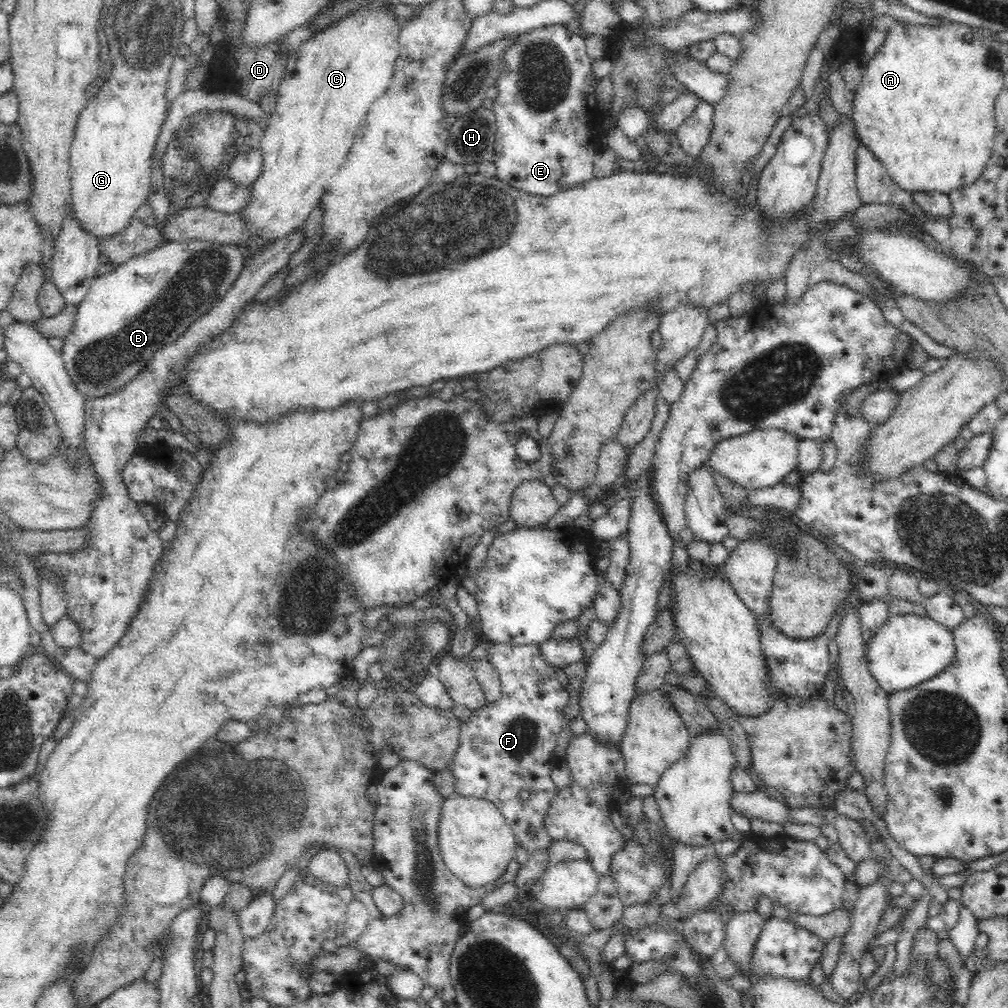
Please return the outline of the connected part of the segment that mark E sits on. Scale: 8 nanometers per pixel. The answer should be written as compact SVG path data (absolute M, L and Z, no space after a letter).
M561 25L522 33L519 42L511 45L502 64L506 72L495 84L499 93L492 108L497 121L492 162L500 182L526 194L552 196L595 177L592 160L600 149L603 120L610 117L610 111L600 108L596 101L598 80L592 74L592 61L586 54L584 38L568 33Z

